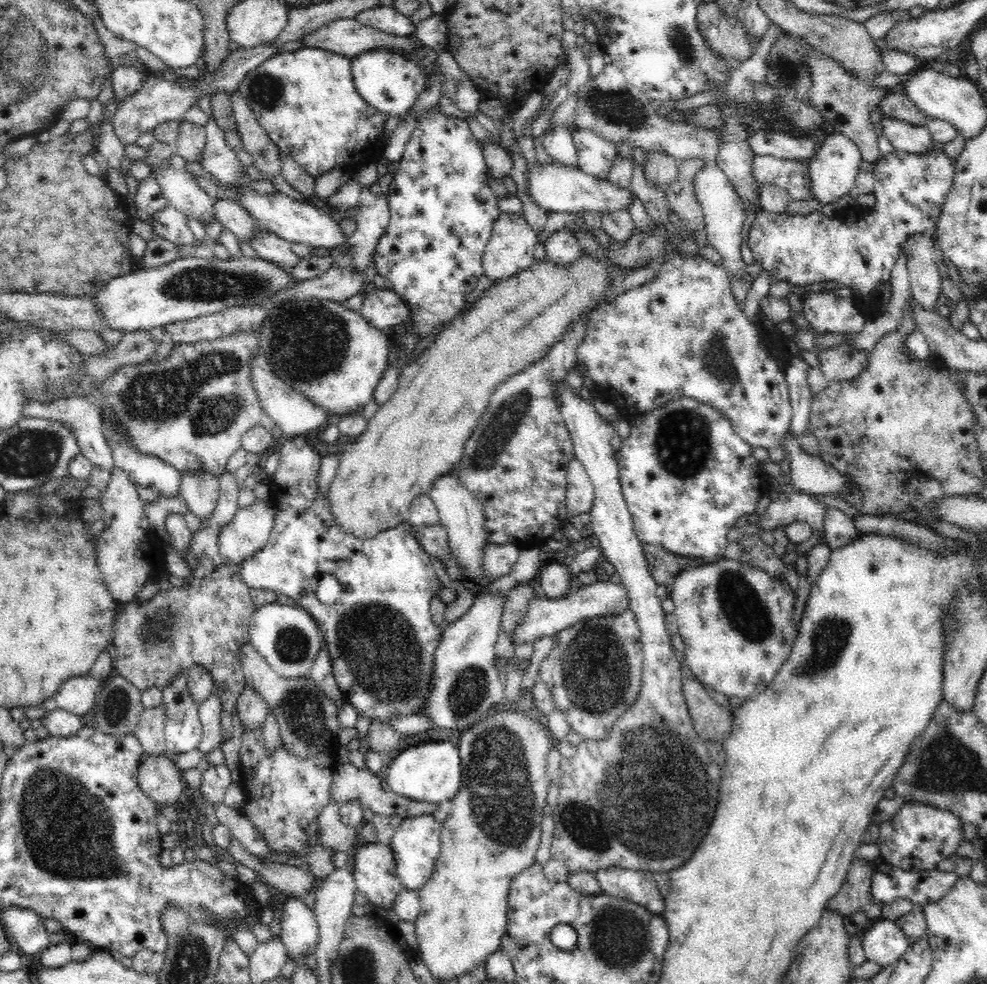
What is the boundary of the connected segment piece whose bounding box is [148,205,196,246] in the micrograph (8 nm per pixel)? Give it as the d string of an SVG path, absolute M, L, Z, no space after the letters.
M171 205L166 210L160 210L158 214L148 220L152 224L154 234L165 238L177 246L193 245L196 239L188 229L188 216L174 209Z

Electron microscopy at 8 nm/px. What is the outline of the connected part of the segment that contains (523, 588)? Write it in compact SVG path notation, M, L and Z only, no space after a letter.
M530 581L525 583L516 582L515 586L508 591L507 599L503 606L501 625L510 638L513 635L515 626L520 624L522 615L526 614L528 602L536 597Z

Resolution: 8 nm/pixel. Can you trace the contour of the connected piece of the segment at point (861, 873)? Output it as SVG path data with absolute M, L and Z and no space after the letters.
M855 857L848 869L846 878L842 883L841 889L826 902L827 908L842 915L844 918L846 915L850 915L856 911L863 910L867 913L868 918L882 919L882 904L876 904L871 898L871 878L873 875L872 863Z

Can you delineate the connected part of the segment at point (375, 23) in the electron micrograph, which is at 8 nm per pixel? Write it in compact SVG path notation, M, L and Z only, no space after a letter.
M376 5L356 14L355 19L364 26L381 30L388 34L401 37L411 37L415 23L410 17L404 16L393 6Z

